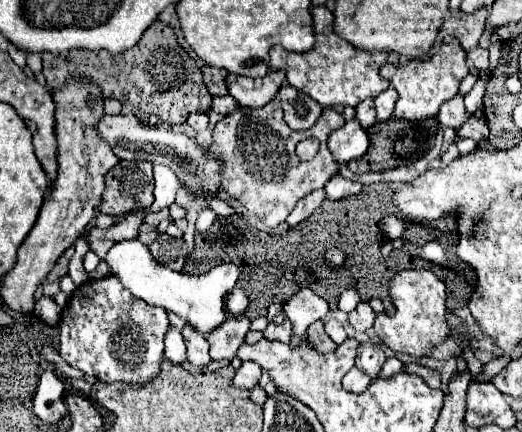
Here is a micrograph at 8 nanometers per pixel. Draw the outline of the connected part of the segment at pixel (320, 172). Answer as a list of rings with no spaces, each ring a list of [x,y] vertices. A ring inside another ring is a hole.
[[[278,98],[270,100],[262,108],[238,106],[232,114],[216,124],[212,132],[212,144],[208,148],[210,156],[222,164],[220,190],[238,200],[266,226],[274,228],[282,224],[300,198],[324,188],[324,184],[338,172],[338,164],[334,164],[326,140],[328,134],[340,128],[344,122],[346,120],[338,110],[324,108],[314,128],[308,128],[306,132],[294,132],[282,118],[282,106]],[[304,138],[316,138],[320,142],[320,152],[310,162],[302,162],[296,156],[296,144]]]

